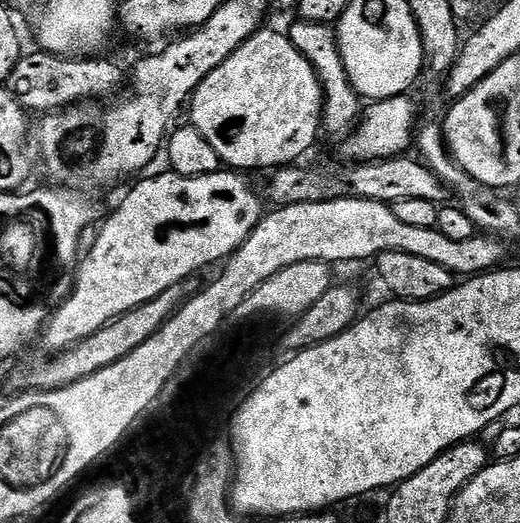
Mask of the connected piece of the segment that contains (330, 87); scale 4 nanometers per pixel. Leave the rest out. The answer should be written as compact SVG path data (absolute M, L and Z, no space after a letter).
M307 19L297 21L288 28L292 45L308 57L308 61L316 69L318 80L322 86L322 131L341 136L358 126L358 120L364 110L363 100L354 92L348 73L344 69L344 61L340 53L337 30L328 23L313 23Z

